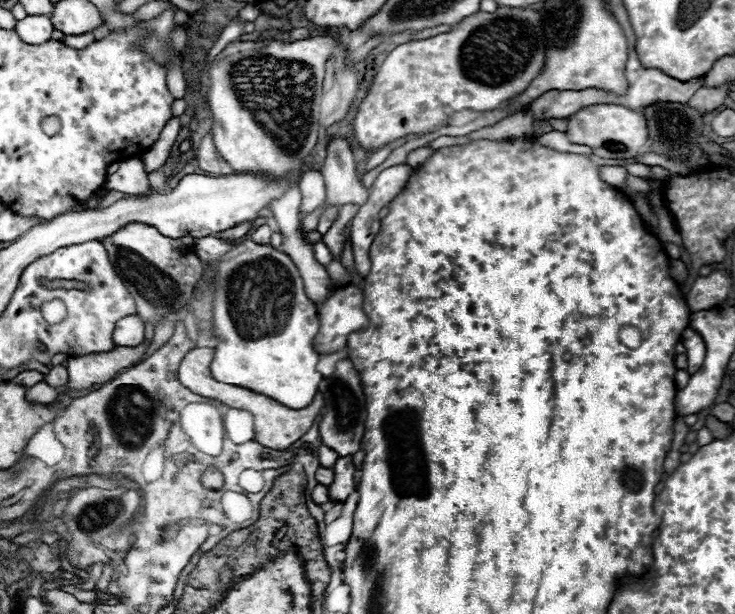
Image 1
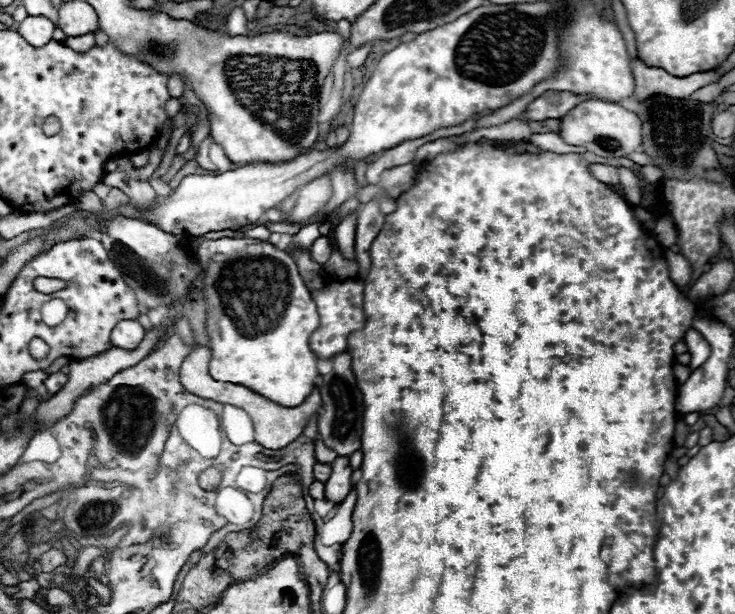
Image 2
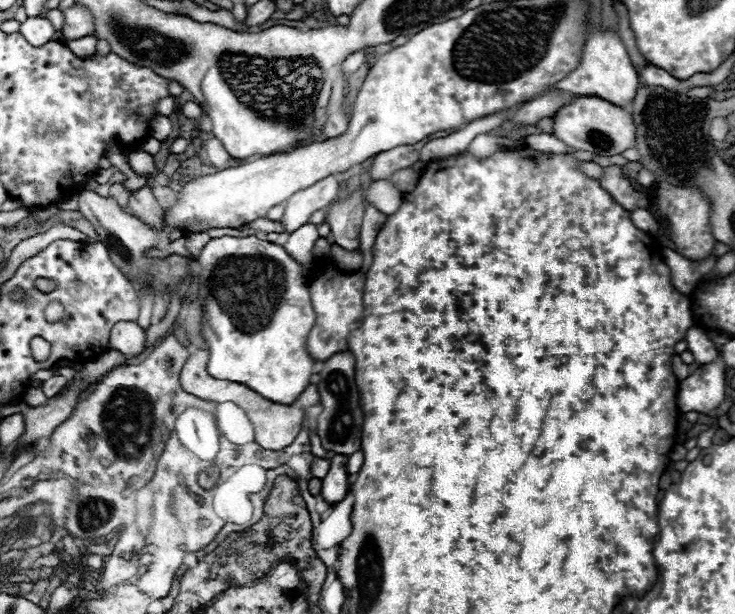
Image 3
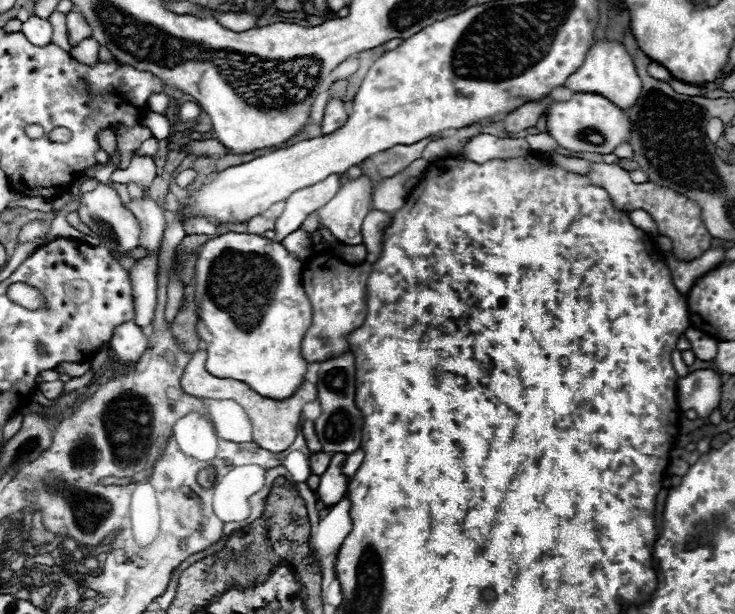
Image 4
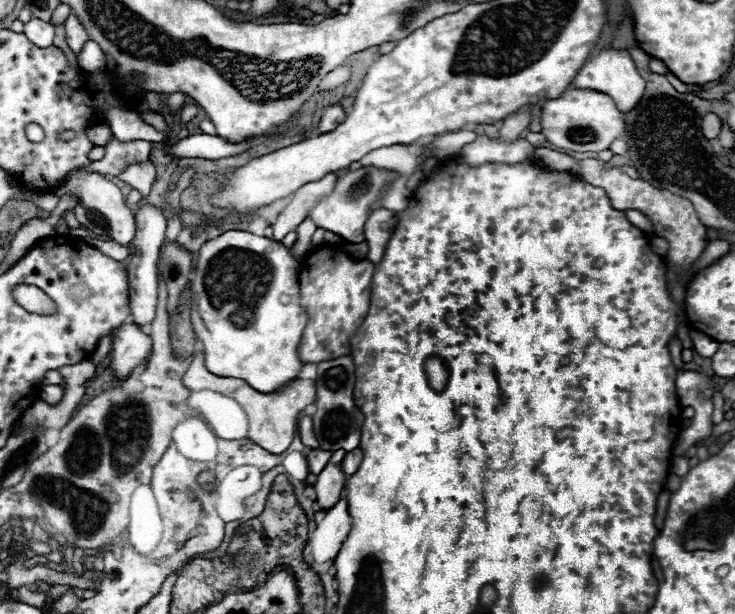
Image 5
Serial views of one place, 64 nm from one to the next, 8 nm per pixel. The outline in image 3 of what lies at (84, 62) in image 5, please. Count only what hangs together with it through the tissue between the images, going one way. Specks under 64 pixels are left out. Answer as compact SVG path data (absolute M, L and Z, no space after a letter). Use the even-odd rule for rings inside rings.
M84 36L80 40L68 40L66 46L76 54L78 58L88 58L96 52L96 38L94 36Z

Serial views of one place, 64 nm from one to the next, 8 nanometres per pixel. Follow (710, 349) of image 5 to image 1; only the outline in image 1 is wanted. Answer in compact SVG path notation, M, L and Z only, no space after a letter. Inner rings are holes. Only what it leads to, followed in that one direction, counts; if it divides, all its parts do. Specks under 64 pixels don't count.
M686 328L686 330L682 332L682 340L680 340L680 342L682 342L684 348L686 348L688 372L694 374L694 372L702 366L702 362L704 362L704 358L706 358L706 344L704 344L702 336L700 336L696 330L692 330L692 328Z

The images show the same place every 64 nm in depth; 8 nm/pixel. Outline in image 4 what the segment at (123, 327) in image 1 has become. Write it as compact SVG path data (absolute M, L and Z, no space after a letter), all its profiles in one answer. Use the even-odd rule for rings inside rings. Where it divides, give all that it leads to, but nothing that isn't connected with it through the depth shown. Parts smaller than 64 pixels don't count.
M130 320L114 328L110 348L120 364L132 364L138 362L142 354L148 350L148 338L144 336L142 328Z

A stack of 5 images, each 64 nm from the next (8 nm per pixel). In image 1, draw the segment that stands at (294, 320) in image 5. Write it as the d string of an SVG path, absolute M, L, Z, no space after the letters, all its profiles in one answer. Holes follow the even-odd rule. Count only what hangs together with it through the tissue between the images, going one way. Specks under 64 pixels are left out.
M204 236L194 238L194 254L214 268L214 336L218 344L214 346L214 360L210 372L218 382L248 388L256 394L274 398L286 408L300 410L308 406L318 392L322 374L316 370L320 354L314 350L312 340L318 334L320 320L316 304L306 296L302 278L292 258L270 244L256 244L252 240L242 240L238 244L228 244L226 240Z

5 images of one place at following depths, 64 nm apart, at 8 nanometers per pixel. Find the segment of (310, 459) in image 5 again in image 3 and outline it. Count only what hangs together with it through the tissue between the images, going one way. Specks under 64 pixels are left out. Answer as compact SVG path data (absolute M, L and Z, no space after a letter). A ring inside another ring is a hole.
M314 458L312 460L312 476L316 476L316 478L324 478L326 474L328 474L328 470L330 470L330 460L328 458Z

